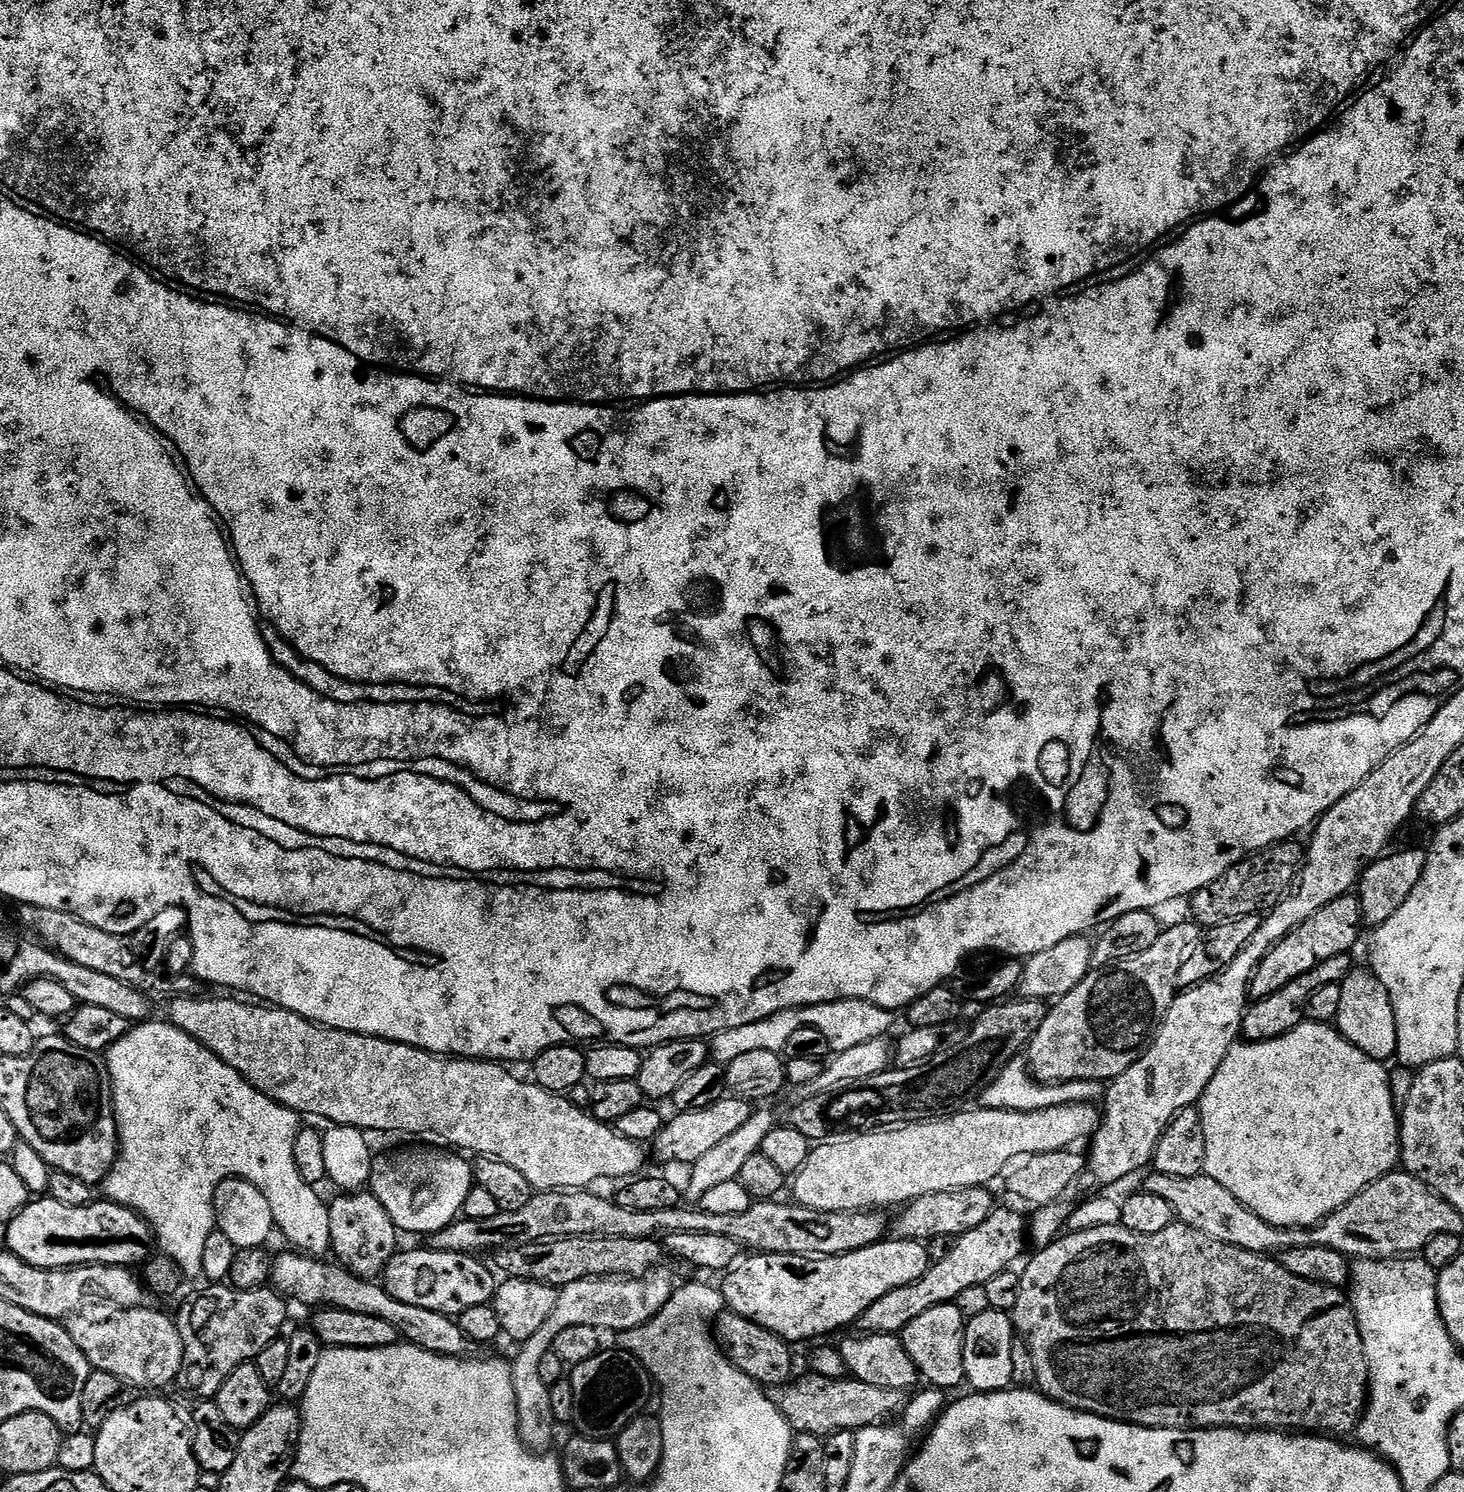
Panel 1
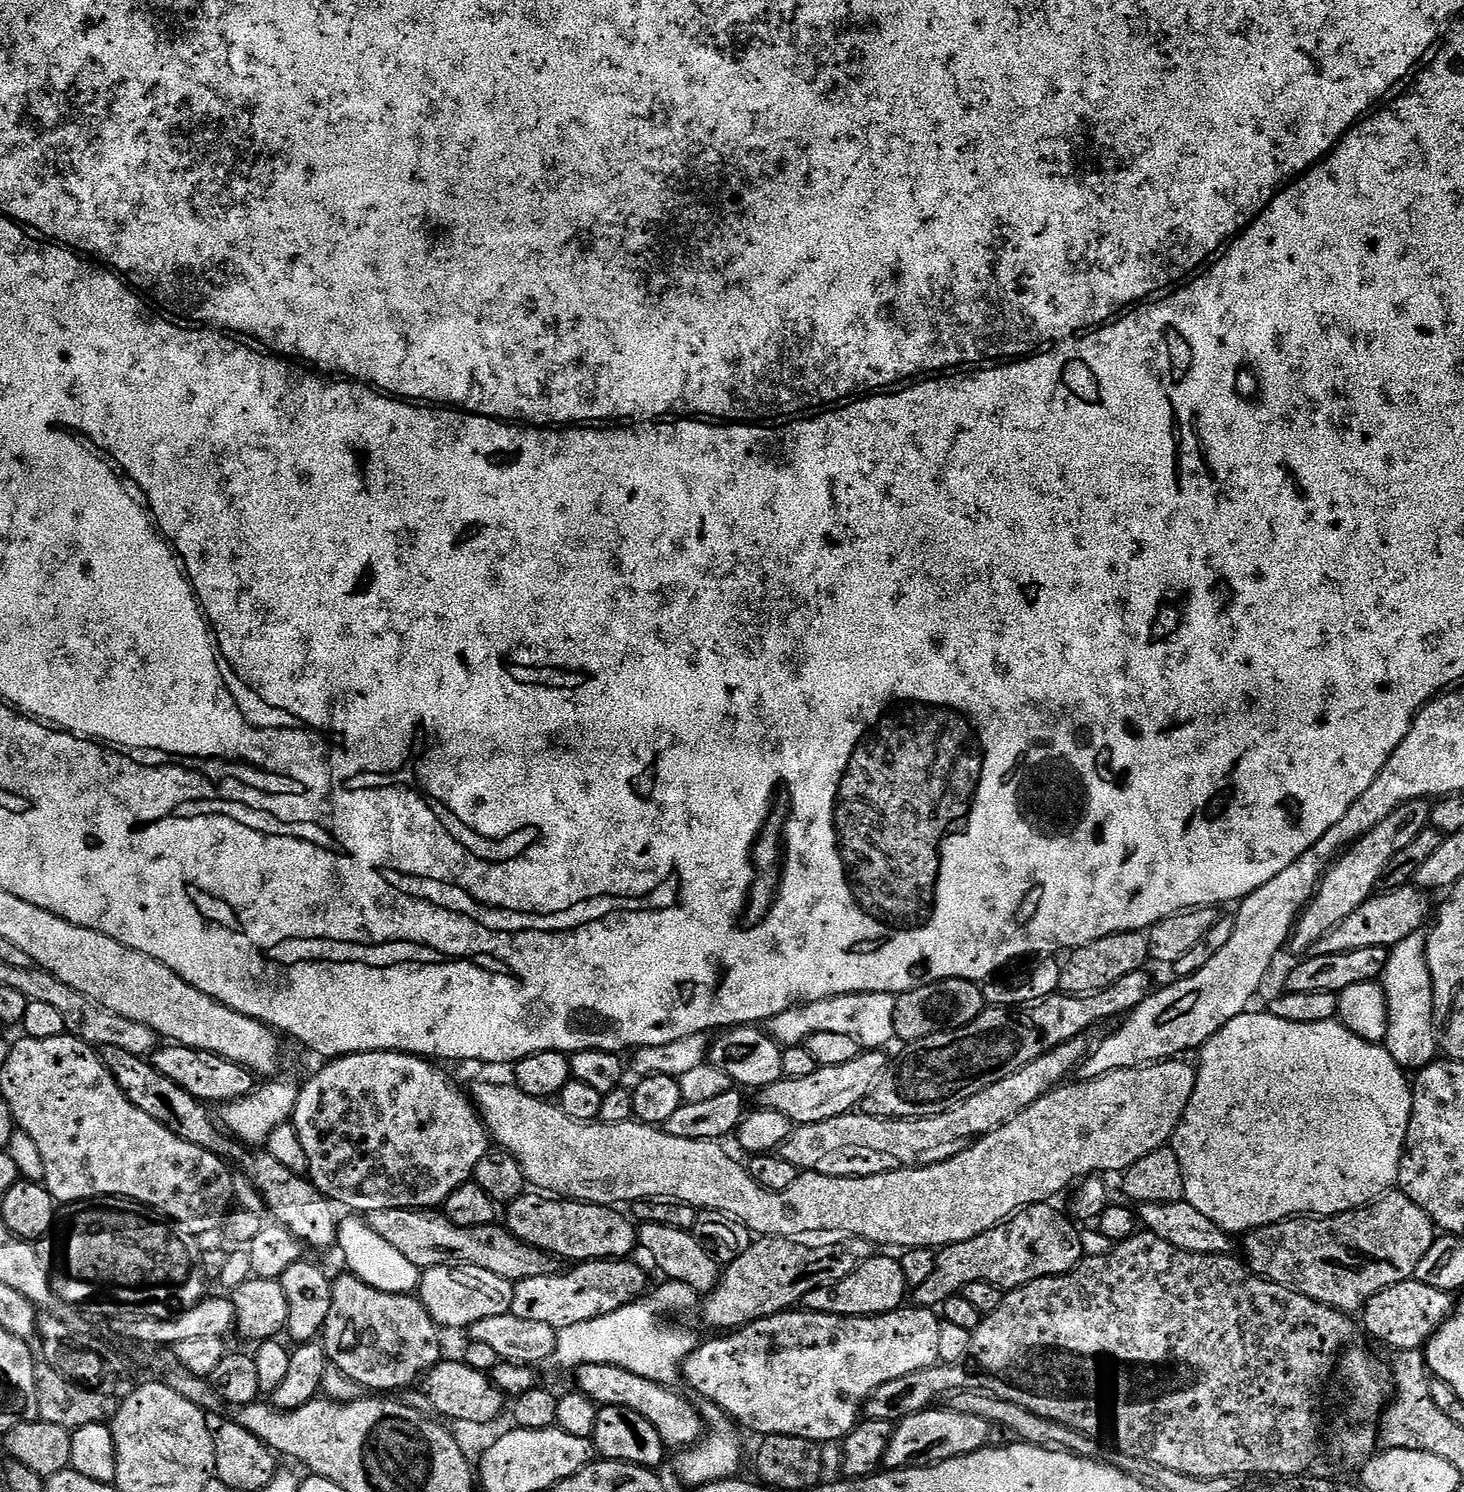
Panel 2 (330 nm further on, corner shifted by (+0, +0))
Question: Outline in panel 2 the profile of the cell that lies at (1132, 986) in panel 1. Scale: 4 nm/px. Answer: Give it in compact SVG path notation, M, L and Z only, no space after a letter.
M1079 1036L1034 1058L1034 1062L1022 1066L1022 1070L1002 1078L1002 1082L994 1082L994 1086L986 1086L986 1090L978 1090L974 1098L966 1098L966 1102L942 1114L919 1116L909 1120L884 1120L880 1116L866 1116L863 1111L853 1110L838 1118L826 1118L826 1122L801 1124L793 1127L790 1138L786 1138L786 1142L778 1149L778 1154L795 1168L805 1172L817 1172L823 1176L873 1176L883 1172L896 1172L900 1168L925 1168L928 1164L946 1162L965 1152L968 1145L980 1137L994 1134L994 1130L1006 1126L1006 1122L1014 1122L1014 1118L1018 1118L1031 1104L1038 1102L1038 1098L1061 1087L1071 1077L1068 1075L1071 1072L1073 1075L1088 1055L1090 1044L1086 1041L1084 1036Z

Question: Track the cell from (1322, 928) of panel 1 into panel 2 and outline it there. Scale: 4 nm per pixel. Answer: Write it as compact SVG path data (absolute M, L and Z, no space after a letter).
M1415 886L1399 888L1393 892L1381 891L1369 896L1366 902L1362 902L1362 906L1358 906L1358 910L1354 910L1354 914L1346 914L1346 918L1342 918L1342 922L1334 930L1327 932L1311 948L1311 955L1342 954L1366 950L1370 946L1391 950L1398 942L1421 931L1420 927L1428 916L1428 896L1429 893L1425 889Z

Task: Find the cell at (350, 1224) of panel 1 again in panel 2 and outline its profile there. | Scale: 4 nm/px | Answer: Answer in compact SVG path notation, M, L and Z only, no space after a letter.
M354 1275L336 1276L332 1282L330 1314L326 1314L326 1326L322 1333L324 1351L327 1352L331 1367L350 1378L361 1389L373 1388L376 1394L396 1394L399 1388L419 1385L424 1375L440 1363L441 1329L430 1318L426 1306L412 1294L386 1294L374 1290Z

